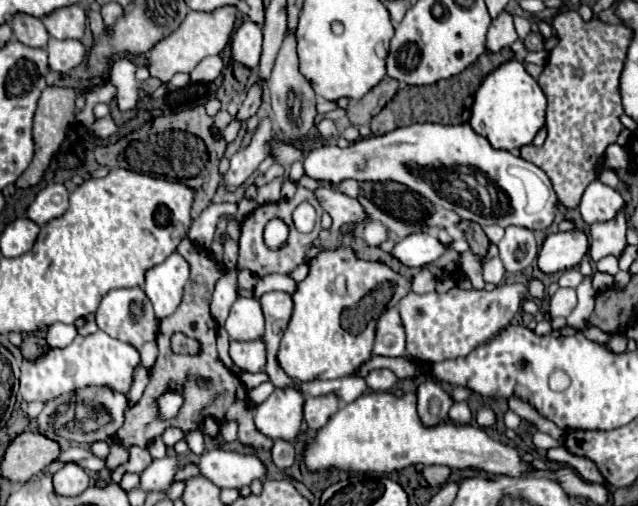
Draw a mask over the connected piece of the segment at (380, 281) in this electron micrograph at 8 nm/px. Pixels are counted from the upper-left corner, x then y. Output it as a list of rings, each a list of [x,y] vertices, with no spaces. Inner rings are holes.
[[[342,232],[336,246],[320,250],[318,256],[310,260],[308,276],[296,284],[296,292],[292,294],[294,310],[278,352],[278,362],[282,360],[282,370],[292,380],[304,382],[316,378],[332,380],[352,376],[358,366],[372,356],[378,316],[386,308],[396,306],[410,292],[408,278],[400,276],[386,264],[360,260],[346,242],[346,236],[350,234]],[[382,286],[390,288],[390,294],[386,294],[386,298],[380,296]],[[374,290],[376,296],[370,296]],[[364,298],[374,298],[368,300],[368,326],[350,326],[350,320],[354,318],[344,316],[344,312],[358,308]]]

